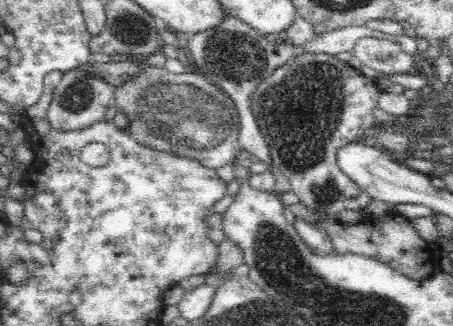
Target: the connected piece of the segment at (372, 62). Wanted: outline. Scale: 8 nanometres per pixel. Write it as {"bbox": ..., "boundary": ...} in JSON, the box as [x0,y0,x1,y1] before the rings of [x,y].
{"bbox":[352,37,421,76],"boundary":[[[361,37],[355,43],[352,53],[363,65],[375,69],[381,76],[394,73],[409,74],[421,65],[417,56],[405,53],[399,44],[376,37]]]}

